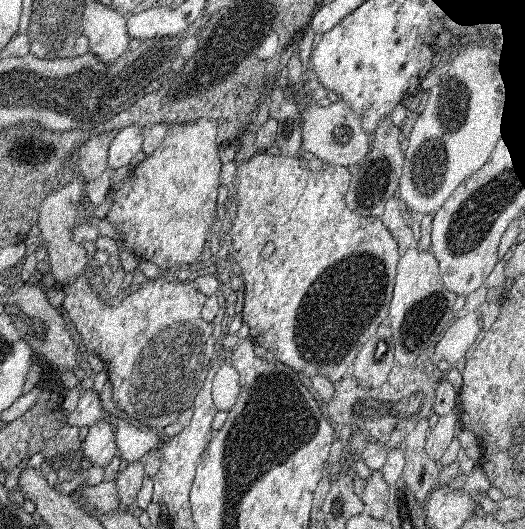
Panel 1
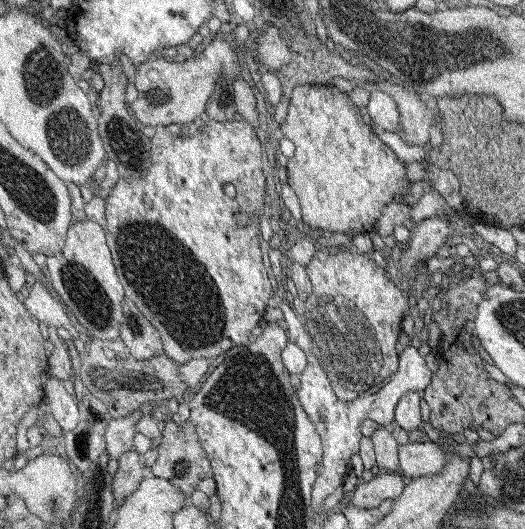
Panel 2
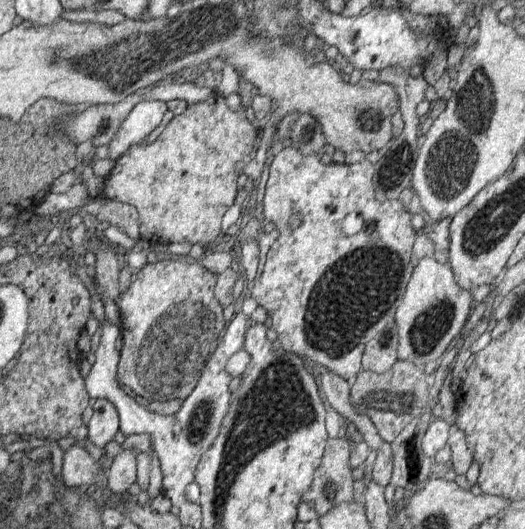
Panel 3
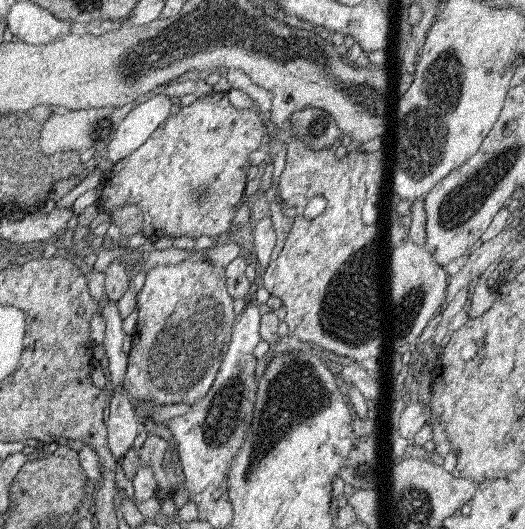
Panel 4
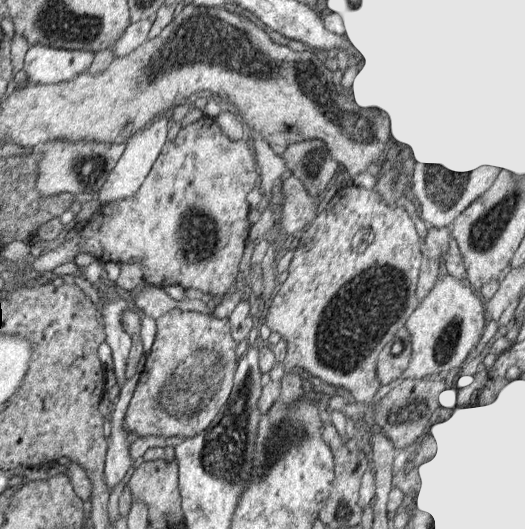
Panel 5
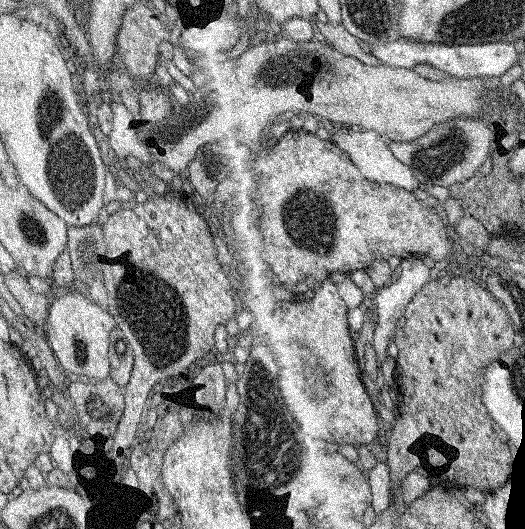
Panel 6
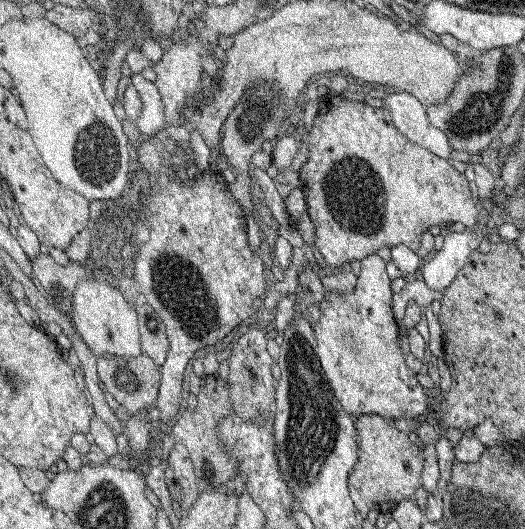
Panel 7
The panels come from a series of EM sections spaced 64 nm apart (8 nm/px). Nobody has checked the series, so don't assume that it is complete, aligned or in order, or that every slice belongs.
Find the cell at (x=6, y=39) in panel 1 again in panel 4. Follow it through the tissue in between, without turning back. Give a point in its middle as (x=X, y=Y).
(x=33, y=26)

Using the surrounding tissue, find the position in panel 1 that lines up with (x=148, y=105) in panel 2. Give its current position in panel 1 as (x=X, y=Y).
(x=349, y=143)

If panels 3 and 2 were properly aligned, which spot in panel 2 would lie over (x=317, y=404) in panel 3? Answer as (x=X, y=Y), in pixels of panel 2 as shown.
(x=212, y=393)

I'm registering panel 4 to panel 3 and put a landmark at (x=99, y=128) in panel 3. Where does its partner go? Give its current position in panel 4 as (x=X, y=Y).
(x=105, y=128)

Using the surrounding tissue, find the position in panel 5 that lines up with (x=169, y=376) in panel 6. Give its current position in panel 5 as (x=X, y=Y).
(x=331, y=381)

